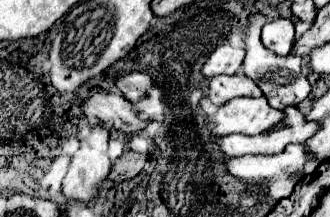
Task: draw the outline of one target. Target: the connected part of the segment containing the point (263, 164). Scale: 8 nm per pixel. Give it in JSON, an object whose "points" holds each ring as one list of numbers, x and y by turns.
{"points":[[288,145,282,153,276,155,242,155,242,157,224,157,224,165,226,171,232,173,234,177,238,177,244,183,250,179,254,181,270,181,270,179,278,179,278,177,292,177,294,173,300,171,300,167,304,167,310,159,304,155,304,145]]}

